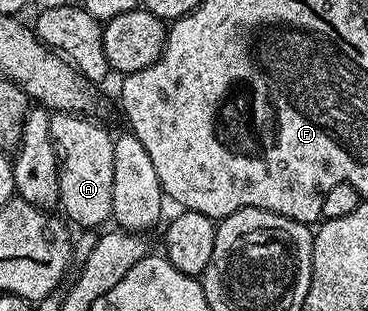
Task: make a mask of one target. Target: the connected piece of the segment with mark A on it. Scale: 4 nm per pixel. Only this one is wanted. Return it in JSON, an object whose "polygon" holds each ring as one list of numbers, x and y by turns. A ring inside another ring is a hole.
{"polygon":[[58,113,51,116,51,139,57,148,59,167,60,208,74,226,93,231,113,216,111,183,113,182,114,134,108,133,97,121,79,113]]}

